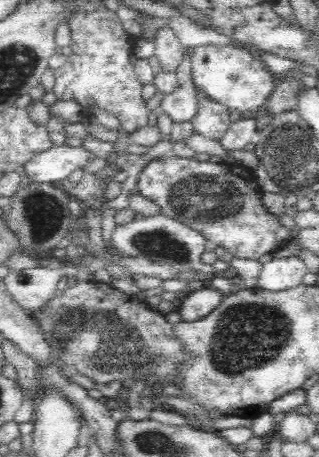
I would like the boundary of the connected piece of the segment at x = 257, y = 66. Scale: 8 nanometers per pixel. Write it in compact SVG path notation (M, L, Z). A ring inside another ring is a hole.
M202 45L193 49L192 81L211 100L227 107L229 111L257 112L268 103L269 94L276 86L274 74L259 60L258 53L249 47L239 49L232 45Z

